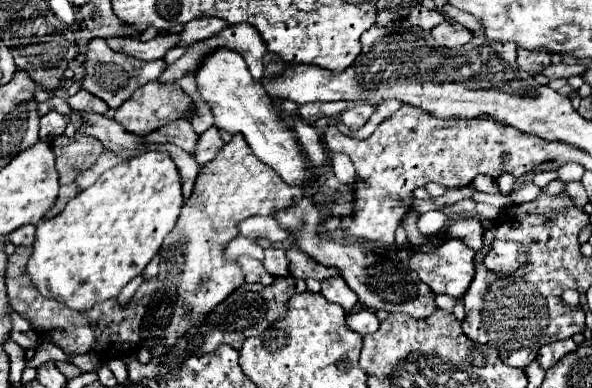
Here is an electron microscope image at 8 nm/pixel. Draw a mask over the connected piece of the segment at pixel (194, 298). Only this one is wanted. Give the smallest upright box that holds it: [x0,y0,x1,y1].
[142,133,304,357]

